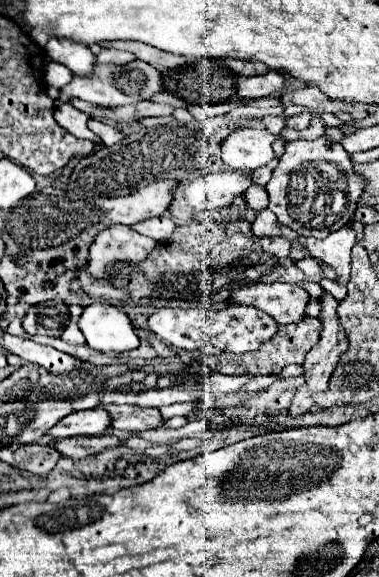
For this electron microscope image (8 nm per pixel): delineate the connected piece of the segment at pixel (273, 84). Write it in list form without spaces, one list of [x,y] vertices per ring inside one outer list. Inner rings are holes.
[[[269,71],[265,75],[255,75],[241,79],[237,83],[237,97],[239,99],[259,99],[259,97],[269,97],[277,93],[283,87],[283,75]]]

